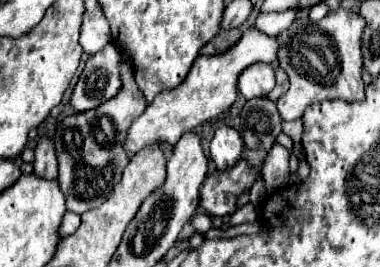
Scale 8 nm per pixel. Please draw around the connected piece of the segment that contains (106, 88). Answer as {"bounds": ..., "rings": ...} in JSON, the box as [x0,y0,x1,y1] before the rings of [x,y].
{"bounds":[72,44,120,112],"rings":[[[106,44],[100,52],[88,58],[74,90],[72,90],[72,110],[86,112],[102,102],[116,96],[120,90],[118,78],[118,62],[120,54],[112,44]]]}

